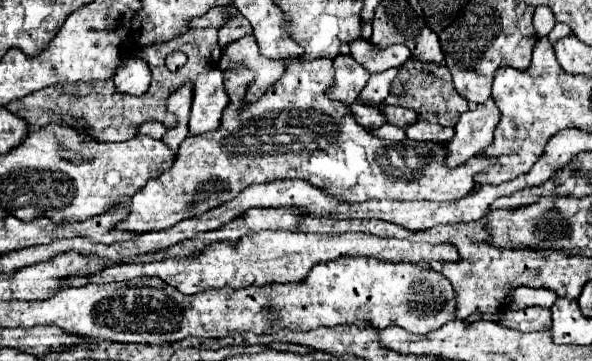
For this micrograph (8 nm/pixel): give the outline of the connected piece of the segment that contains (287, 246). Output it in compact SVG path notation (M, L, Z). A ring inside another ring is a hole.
M265 230L261 234L253 234L243 238L237 246L225 246L225 242L217 242L217 246L209 246L203 256L197 258L165 258L159 262L145 264L121 264L105 268L91 276L73 276L61 280L63 286L85 286L89 282L125 282L141 276L157 276L169 286L177 288L183 294L197 294L209 288L245 288L245 286L267 286L273 282L301 282L315 264L329 262L343 256L367 256L379 258L387 262L411 262L417 266L429 268L429 262L453 262L457 260L457 250L449 244L425 244L425 242L409 242L409 240L389 240L373 234L361 232L345 232L345 234L301 234L301 232L275 232Z

